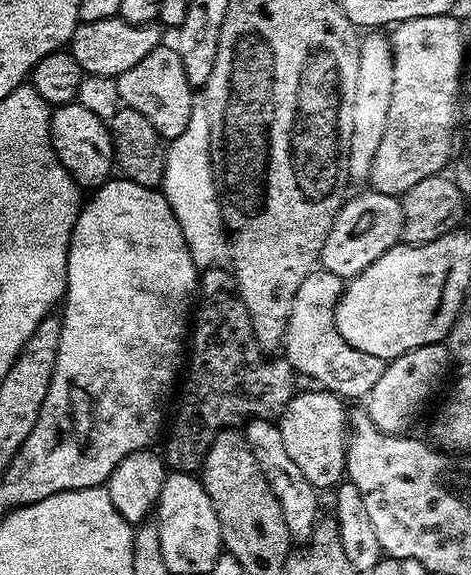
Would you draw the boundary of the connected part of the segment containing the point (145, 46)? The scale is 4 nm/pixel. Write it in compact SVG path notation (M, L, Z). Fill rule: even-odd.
M119 16L102 18L102 22L77 23L70 41L70 51L74 54L78 66L89 76L121 76L130 66L142 62L150 50L162 43L162 28L159 23L131 24Z

